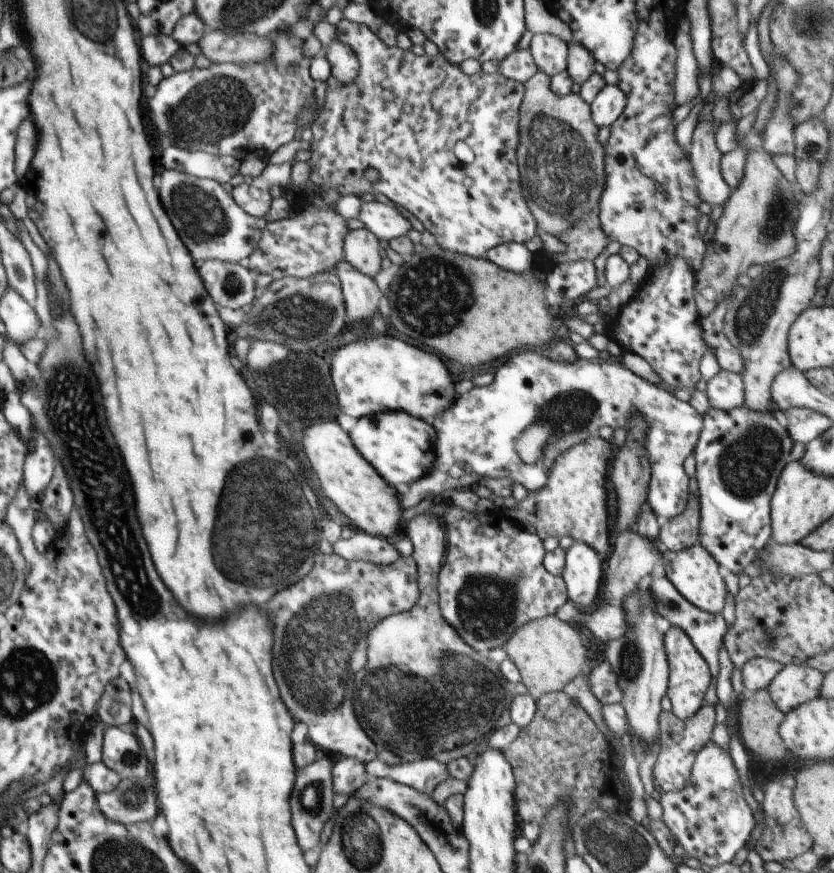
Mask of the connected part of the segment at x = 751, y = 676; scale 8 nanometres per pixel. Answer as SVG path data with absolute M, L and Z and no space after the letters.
M757 657L745 661L741 667L743 684L747 694L767 689L772 680L784 669L780 662Z

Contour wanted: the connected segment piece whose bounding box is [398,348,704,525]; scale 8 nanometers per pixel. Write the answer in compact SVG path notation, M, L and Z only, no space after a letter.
M532 348L510 356L494 374L491 384L474 387L470 392L454 398L454 403L448 410L434 416L434 464L430 464L430 470L422 478L401 489L398 494L400 508L406 510L417 506L425 498L432 498L431 493L475 488L480 478L510 478L514 483L522 484L529 492L539 490L546 484L550 464L554 464L560 452L584 442L588 436L599 436L598 430L602 426L612 429L630 428L636 414L642 416L648 424L646 441L643 442L650 464L650 485L646 502L660 525L664 524L686 511L690 479L684 472L684 462L696 447L704 426L703 415L689 402L678 400L668 389L639 378L618 362L612 364L579 357L574 362L555 362L542 356L539 351L534 352Z

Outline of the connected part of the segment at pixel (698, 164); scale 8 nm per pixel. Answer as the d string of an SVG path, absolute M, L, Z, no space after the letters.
M706 118L696 124L692 142L688 146L688 156L696 176L696 190L700 202L711 207L725 205L730 198L731 189L721 174L721 157L723 154L716 146L718 121Z

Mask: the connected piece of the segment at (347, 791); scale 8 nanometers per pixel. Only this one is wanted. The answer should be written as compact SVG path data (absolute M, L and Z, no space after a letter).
M343 757L332 768L333 790L335 794L354 795L358 788L368 783L365 764L358 758Z

